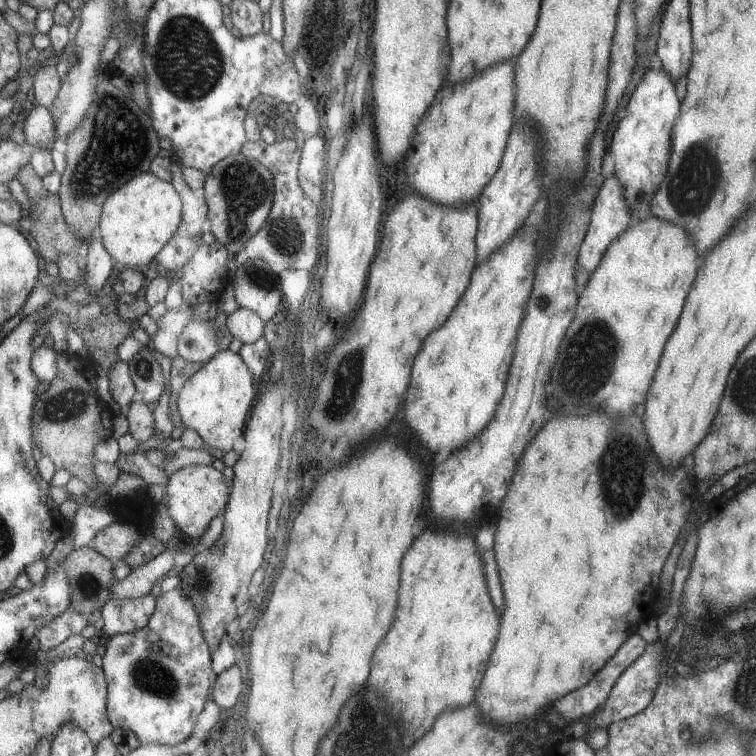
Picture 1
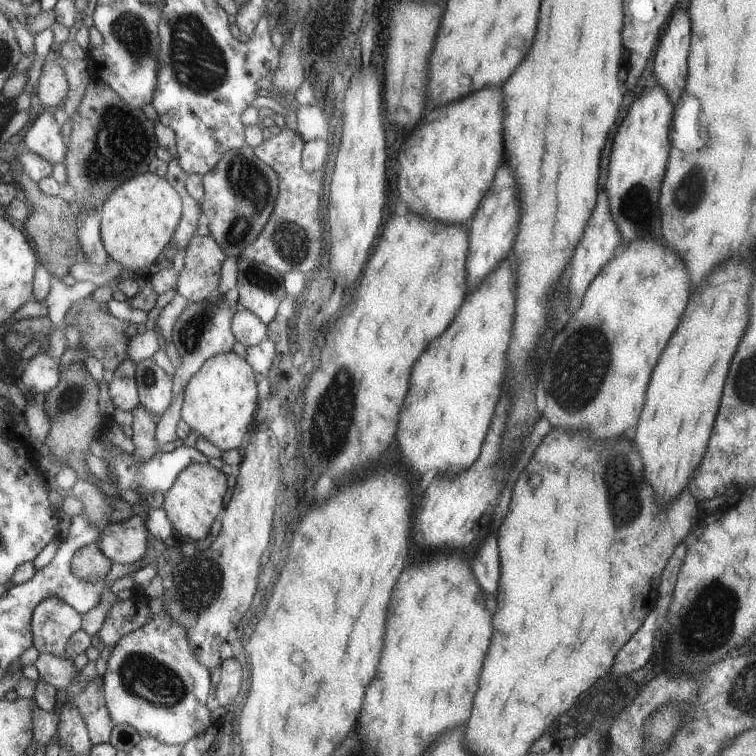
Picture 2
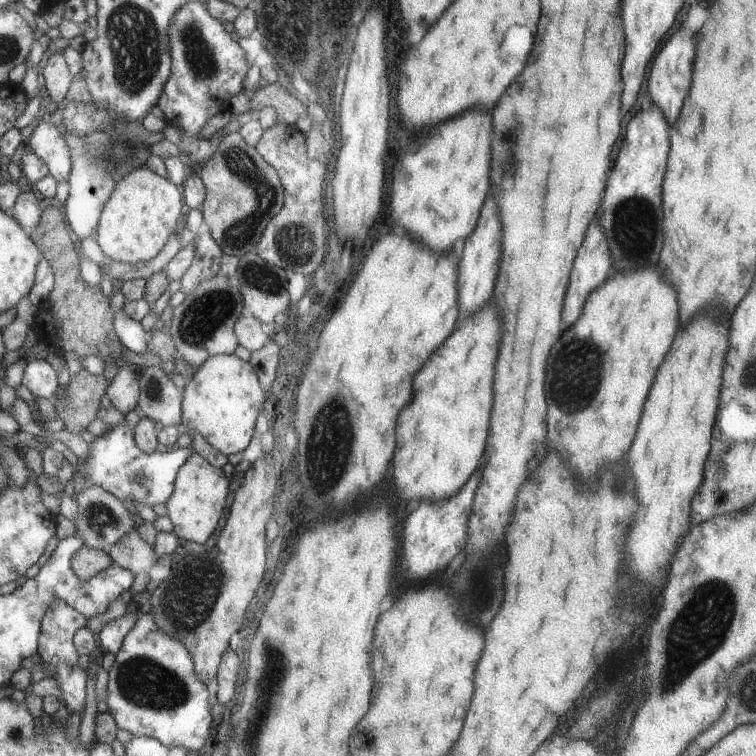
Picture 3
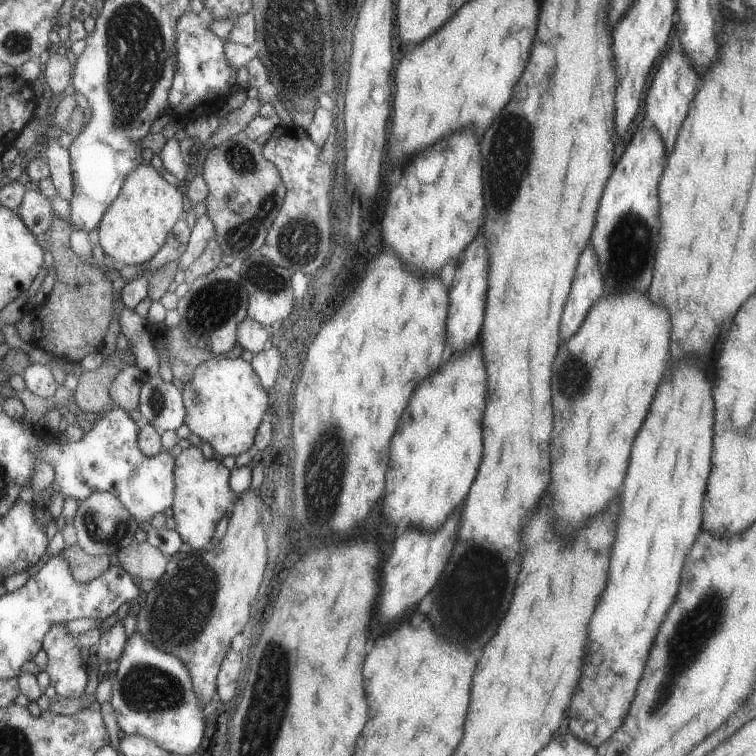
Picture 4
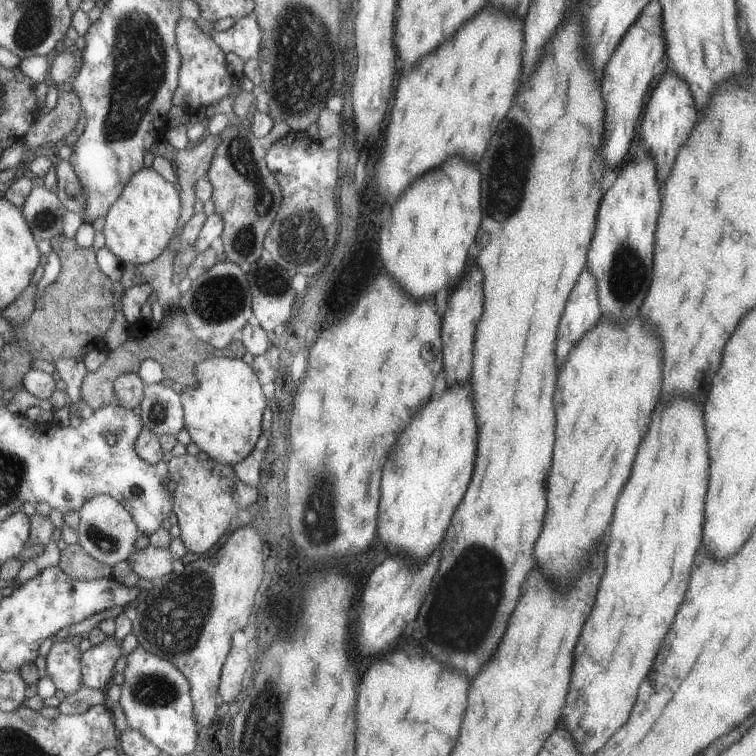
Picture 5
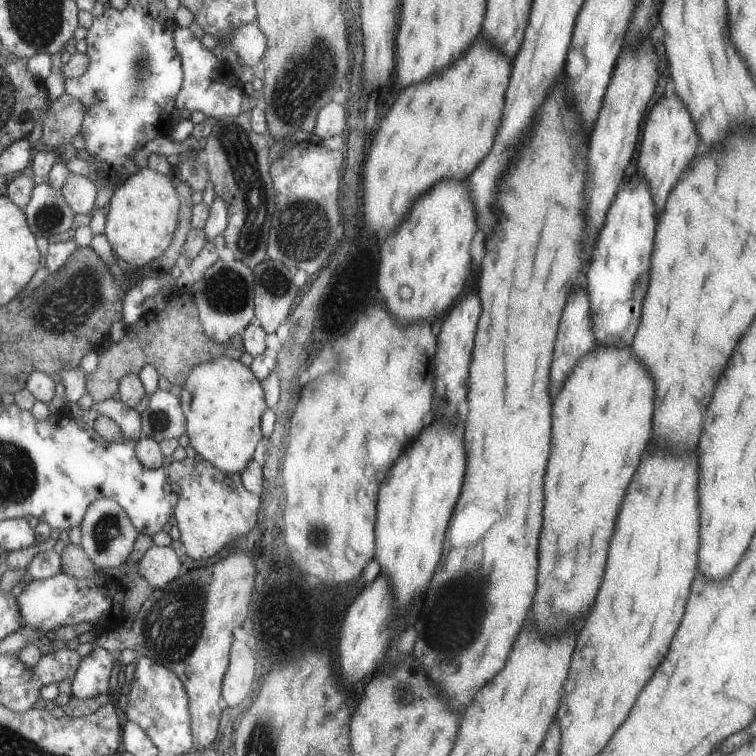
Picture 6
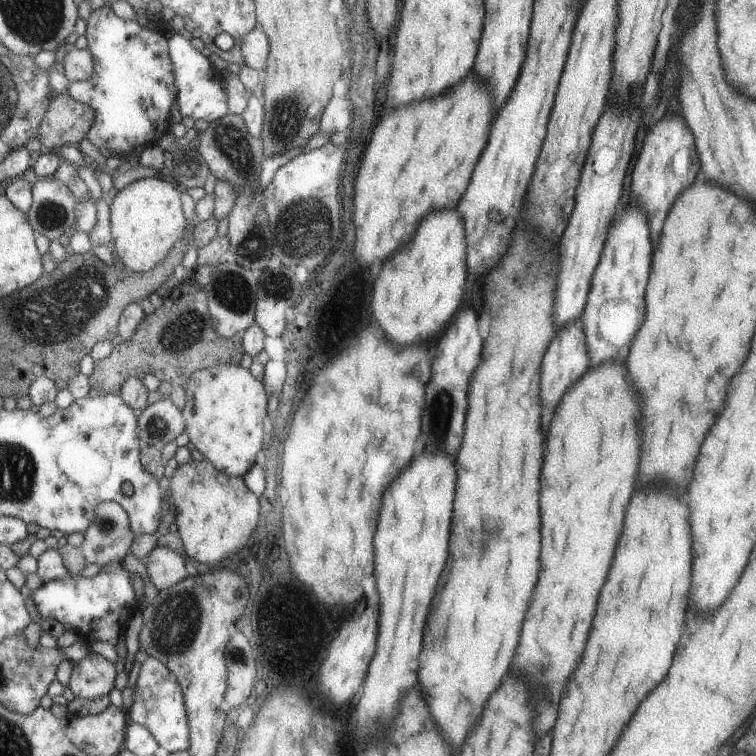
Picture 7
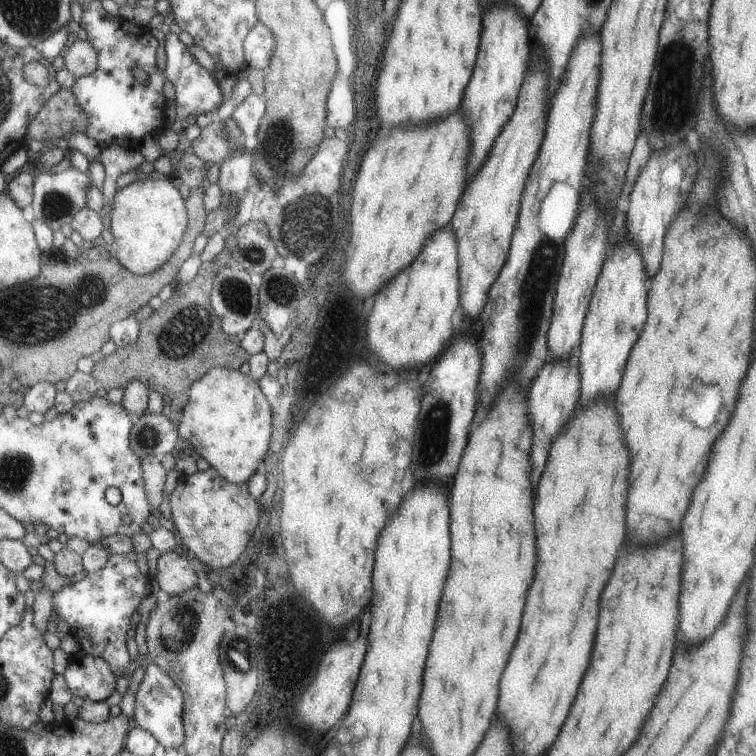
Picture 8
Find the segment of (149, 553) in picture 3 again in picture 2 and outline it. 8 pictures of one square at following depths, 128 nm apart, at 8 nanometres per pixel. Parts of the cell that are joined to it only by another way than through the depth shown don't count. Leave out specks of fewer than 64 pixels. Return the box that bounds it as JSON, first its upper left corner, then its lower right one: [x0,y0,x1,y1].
[95,515,147,564]

